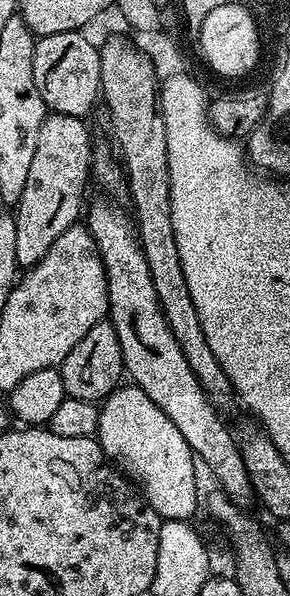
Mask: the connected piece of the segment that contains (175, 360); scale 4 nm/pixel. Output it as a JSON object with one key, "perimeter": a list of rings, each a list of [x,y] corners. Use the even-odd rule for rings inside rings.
{"perimeter":[[[105,200],[95,201],[90,208],[88,205],[83,216],[83,223],[89,229],[105,267],[109,299],[107,319],[115,326],[125,372],[128,379],[141,388],[143,394],[171,418],[171,422],[175,422],[194,456],[201,456],[211,466],[212,473],[218,478],[219,489],[234,506],[248,510],[255,504],[257,494],[247,474],[247,466],[243,466],[238,439],[229,433],[228,426],[221,421],[224,420],[222,415],[210,403],[195,374],[191,374],[191,366],[187,366],[187,358],[183,358],[183,350],[179,350],[179,342],[175,342],[175,334],[171,334],[171,326],[167,326],[155,286],[151,286],[151,270],[147,270],[147,258],[137,240],[134,225],[126,218],[115,205]]]}

